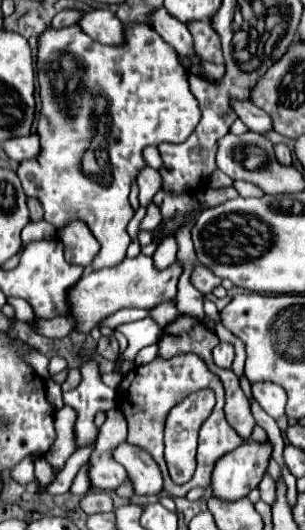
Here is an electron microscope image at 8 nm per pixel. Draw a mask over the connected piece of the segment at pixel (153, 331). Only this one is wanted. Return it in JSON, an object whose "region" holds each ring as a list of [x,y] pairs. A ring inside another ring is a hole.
{"region":[[[150,317],[148,319],[142,319],[142,321],[134,321],[134,323],[126,323],[126,325],[120,325],[118,331],[122,331],[126,337],[128,337],[128,349],[118,357],[118,367],[120,367],[120,361],[124,359],[130,359],[134,361],[136,353],[146,347],[146,345],[152,345],[160,339],[162,335],[162,329],[156,321],[152,321]]]}

